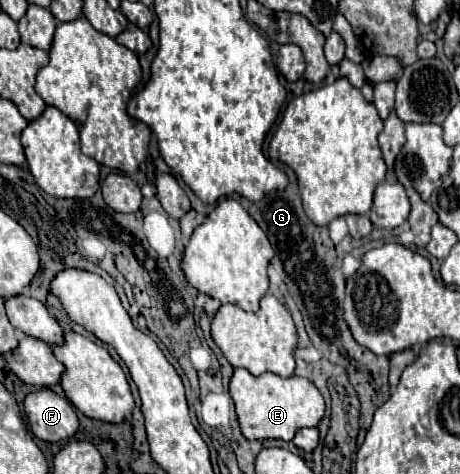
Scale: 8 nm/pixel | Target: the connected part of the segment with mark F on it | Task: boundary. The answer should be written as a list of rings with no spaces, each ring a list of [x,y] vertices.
[[[49,388],[29,392],[25,396],[23,408],[31,432],[45,442],[69,440],[79,428],[73,404]]]

